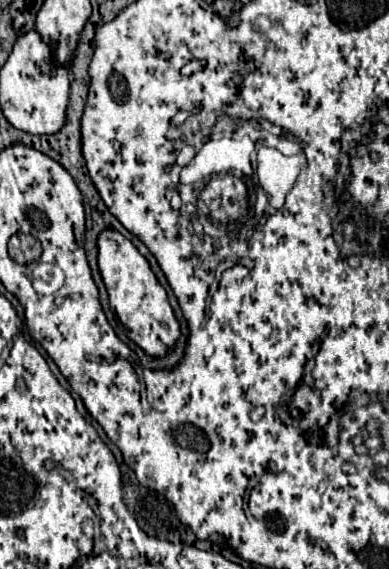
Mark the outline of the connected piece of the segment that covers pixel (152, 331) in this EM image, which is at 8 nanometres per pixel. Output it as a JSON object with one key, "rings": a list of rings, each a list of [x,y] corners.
{"rings":[[[106,228],[98,234],[98,270],[108,290],[110,306],[126,328],[126,336],[150,356],[164,356],[172,350],[178,340],[180,326],[168,304],[166,290],[156,280],[148,260],[118,230]]]}

